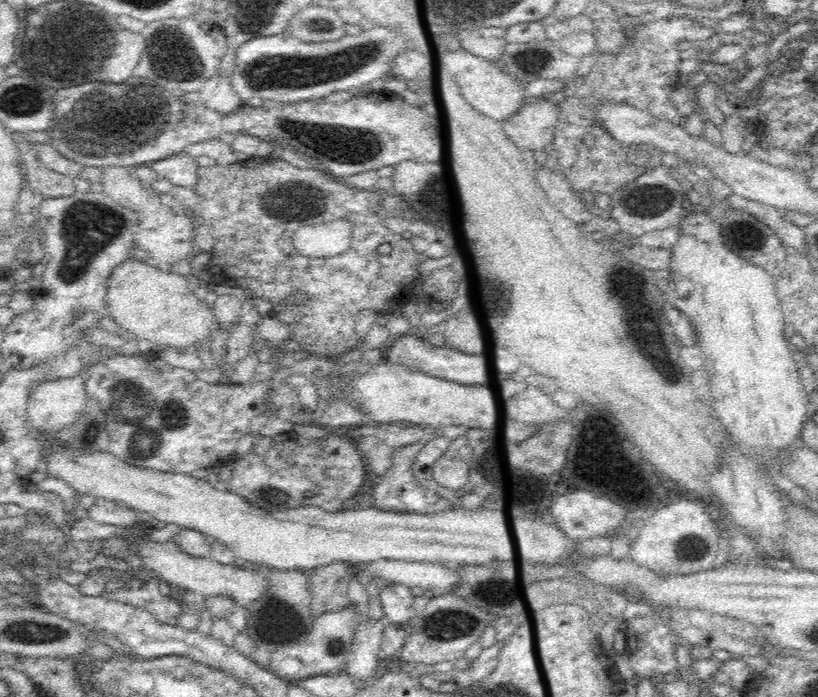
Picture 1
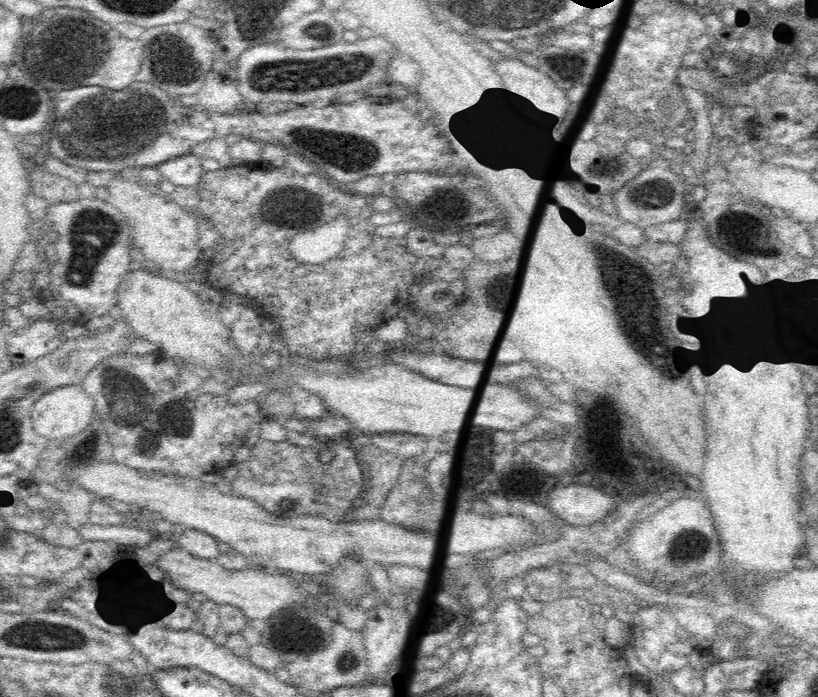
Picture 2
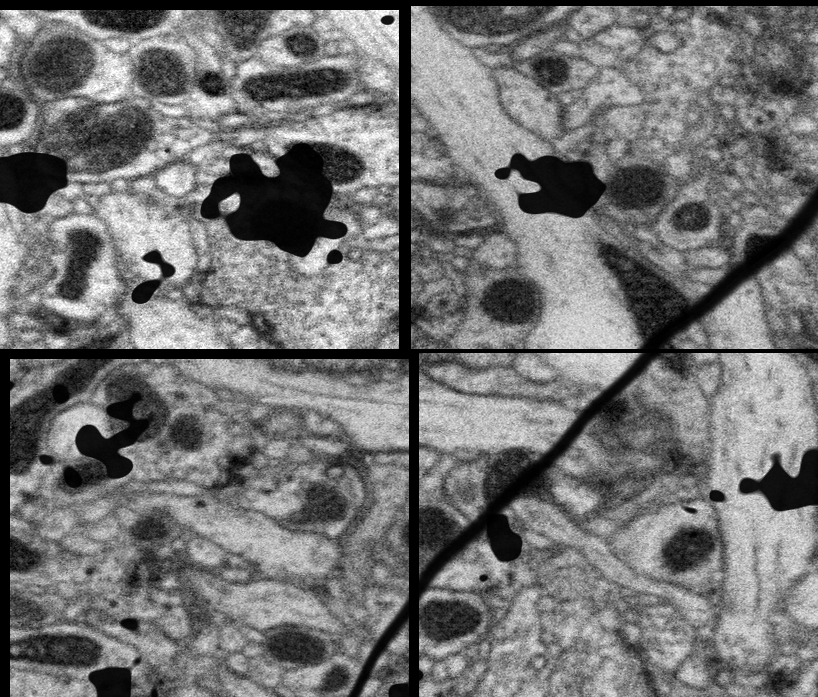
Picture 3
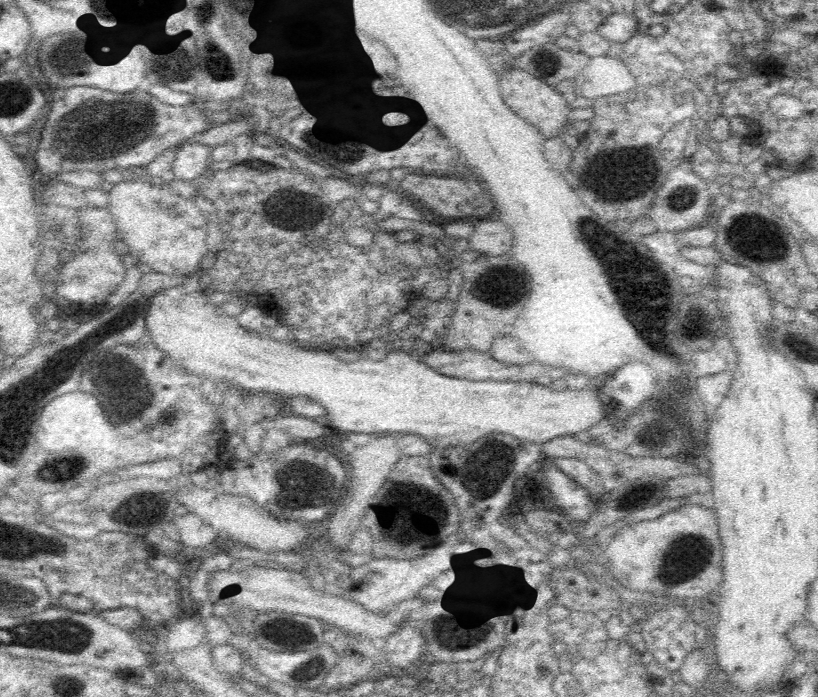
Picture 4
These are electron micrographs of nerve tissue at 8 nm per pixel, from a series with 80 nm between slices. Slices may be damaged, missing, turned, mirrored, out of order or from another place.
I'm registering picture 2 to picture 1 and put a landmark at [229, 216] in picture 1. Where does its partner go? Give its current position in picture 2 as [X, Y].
[226, 220]

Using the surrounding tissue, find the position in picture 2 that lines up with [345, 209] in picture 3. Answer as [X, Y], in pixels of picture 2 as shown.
[357, 195]

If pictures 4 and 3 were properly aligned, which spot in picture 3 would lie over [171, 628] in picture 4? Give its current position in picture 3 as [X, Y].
[187, 644]

